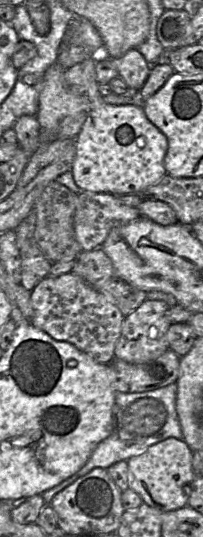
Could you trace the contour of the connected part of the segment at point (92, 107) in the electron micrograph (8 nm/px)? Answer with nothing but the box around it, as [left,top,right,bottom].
[71,57,168,196]

